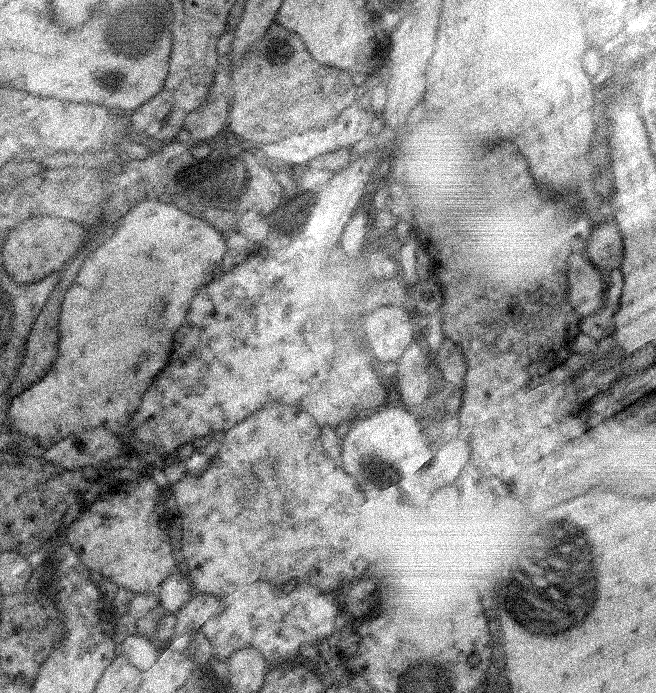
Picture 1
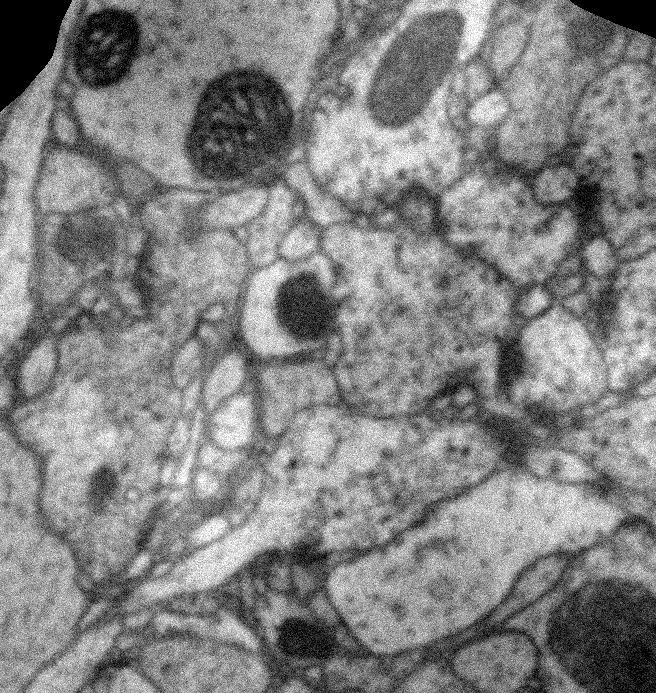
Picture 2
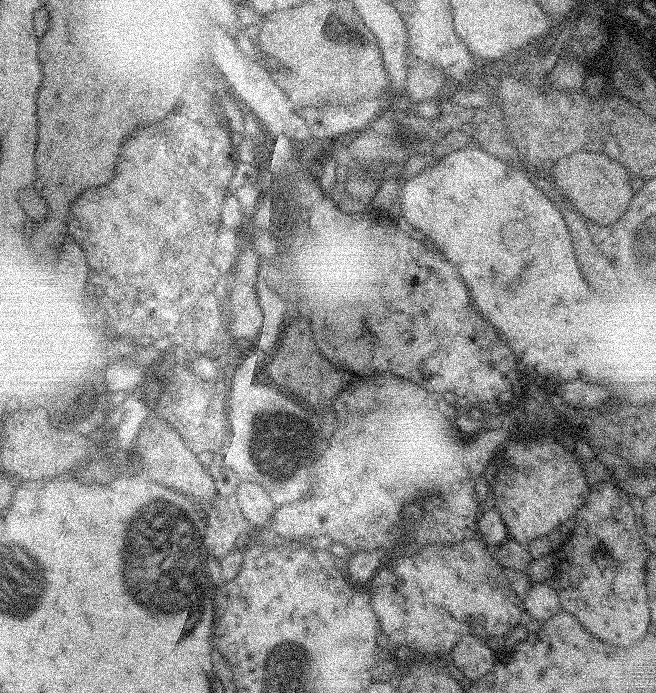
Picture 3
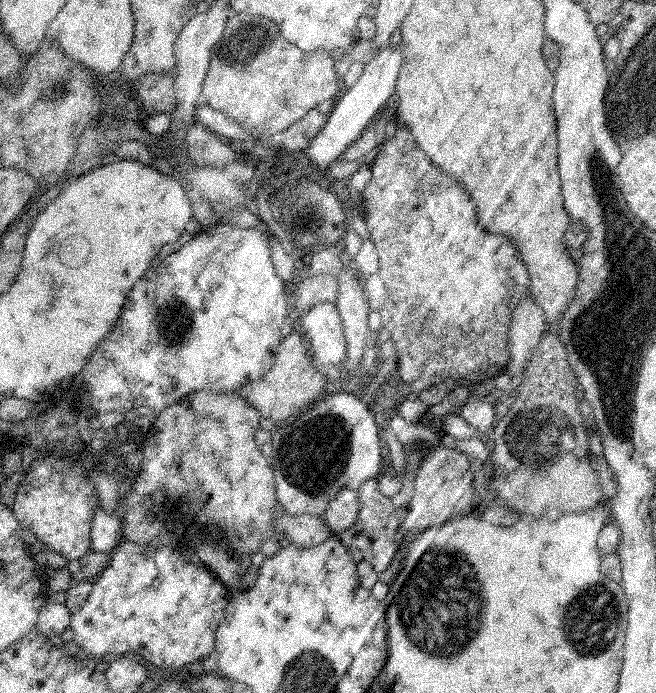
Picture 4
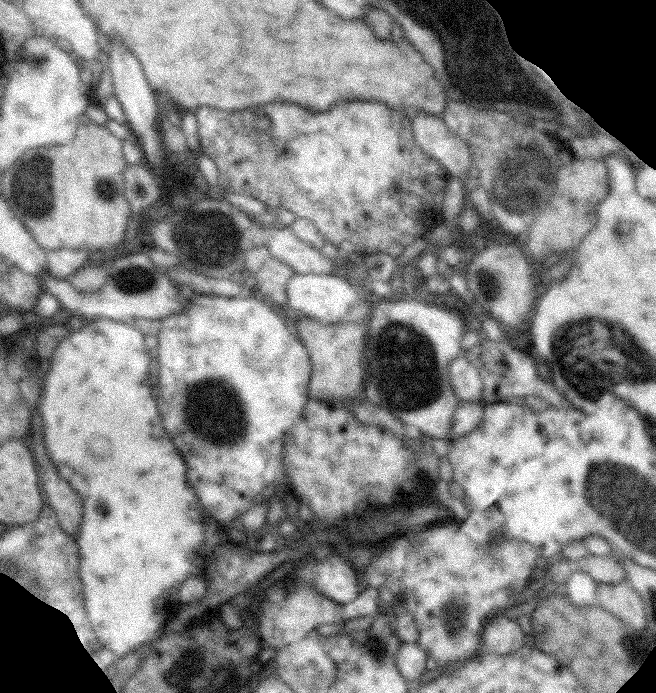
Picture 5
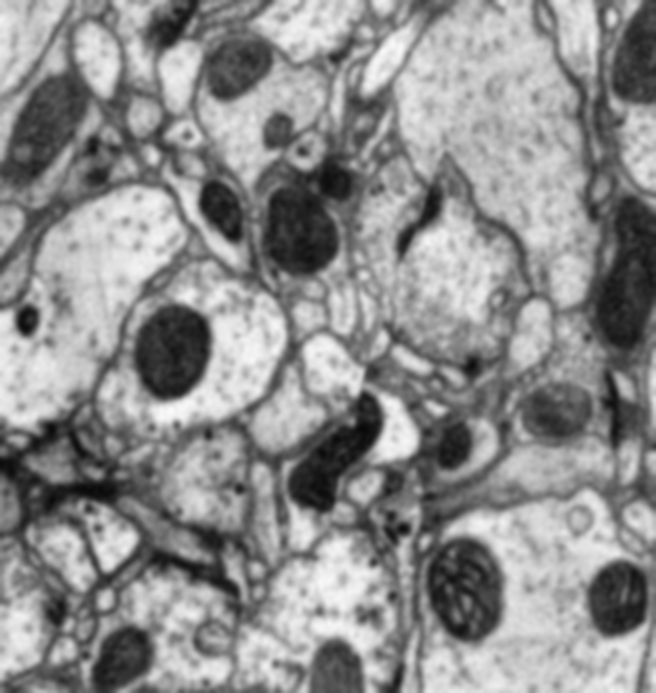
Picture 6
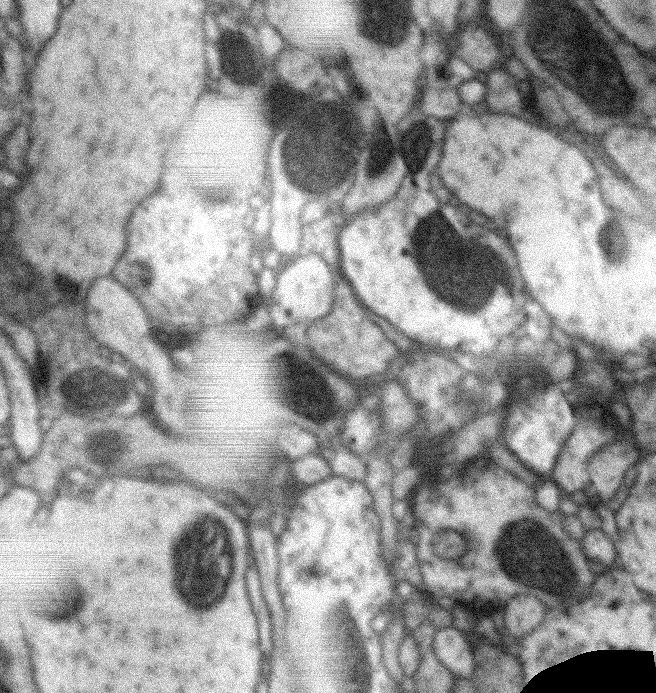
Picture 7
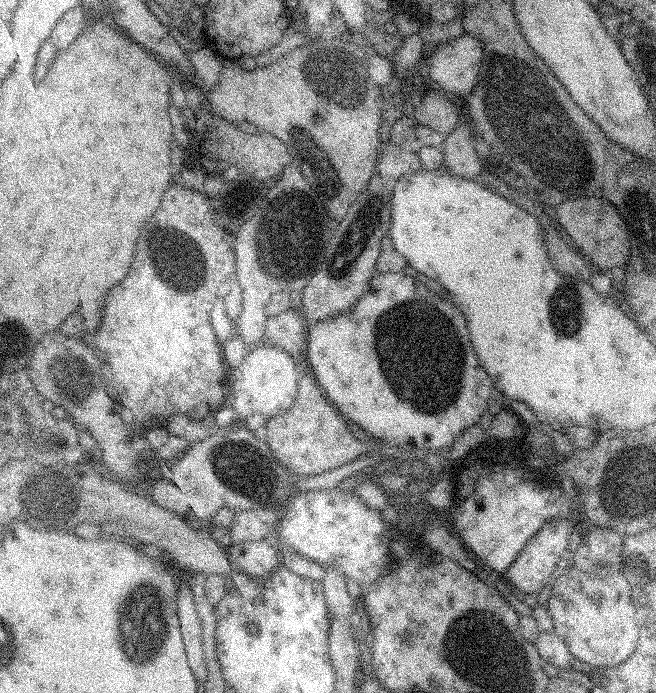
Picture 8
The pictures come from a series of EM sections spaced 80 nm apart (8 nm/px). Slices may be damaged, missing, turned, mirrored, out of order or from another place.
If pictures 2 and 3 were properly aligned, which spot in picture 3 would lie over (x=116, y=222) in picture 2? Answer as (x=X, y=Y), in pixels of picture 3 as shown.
(x=85, y=421)

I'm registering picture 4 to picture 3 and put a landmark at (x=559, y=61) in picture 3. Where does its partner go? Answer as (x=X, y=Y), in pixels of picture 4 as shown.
(x=29, y=77)

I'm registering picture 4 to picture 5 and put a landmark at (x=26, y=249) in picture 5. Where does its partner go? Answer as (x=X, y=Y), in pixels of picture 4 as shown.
(x=190, y=77)

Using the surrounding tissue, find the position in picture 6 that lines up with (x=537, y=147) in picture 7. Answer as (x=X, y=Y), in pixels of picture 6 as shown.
(x=90, y=219)

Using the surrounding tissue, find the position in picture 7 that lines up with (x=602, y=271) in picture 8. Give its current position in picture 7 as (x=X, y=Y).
(x=652, y=201)

